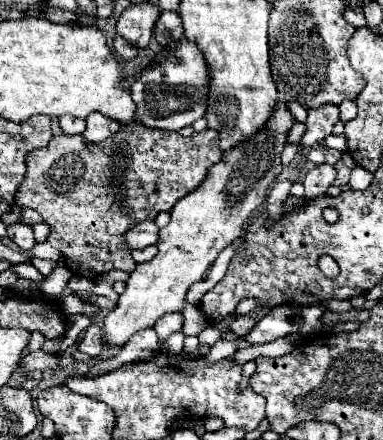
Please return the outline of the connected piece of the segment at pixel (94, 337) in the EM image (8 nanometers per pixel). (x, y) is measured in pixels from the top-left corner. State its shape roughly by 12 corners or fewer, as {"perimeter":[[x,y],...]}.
{"perimeter":[[100,327],[84,331],[78,349],[98,357],[104,345]]}

